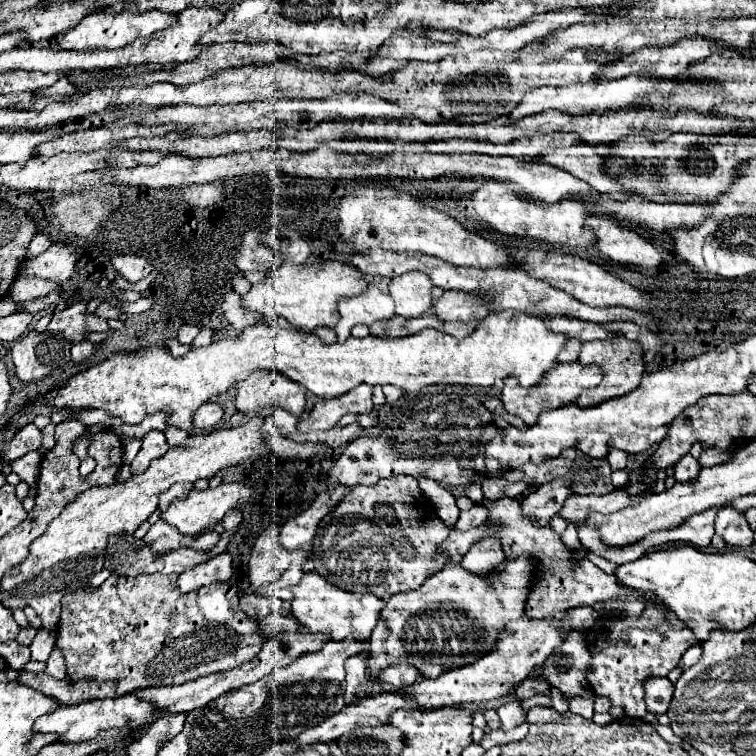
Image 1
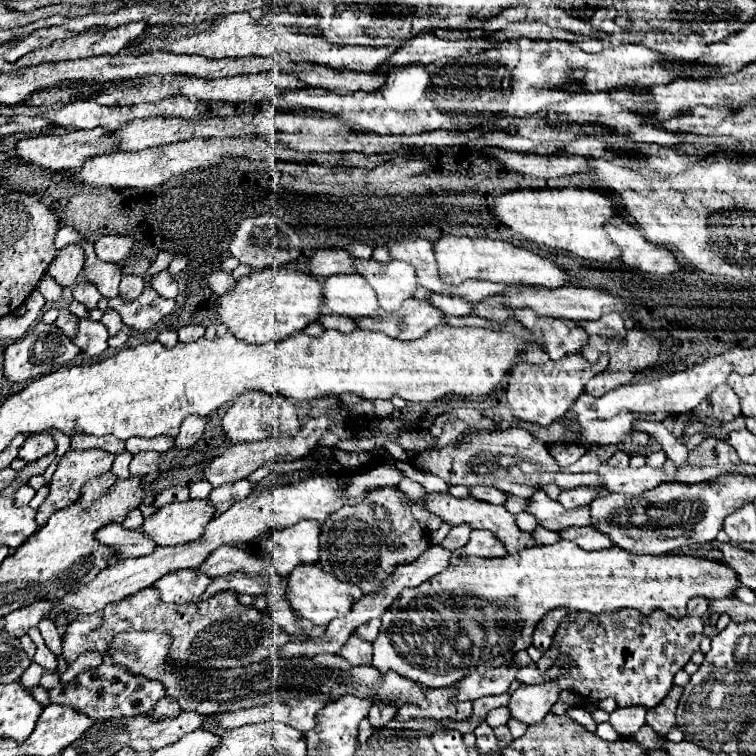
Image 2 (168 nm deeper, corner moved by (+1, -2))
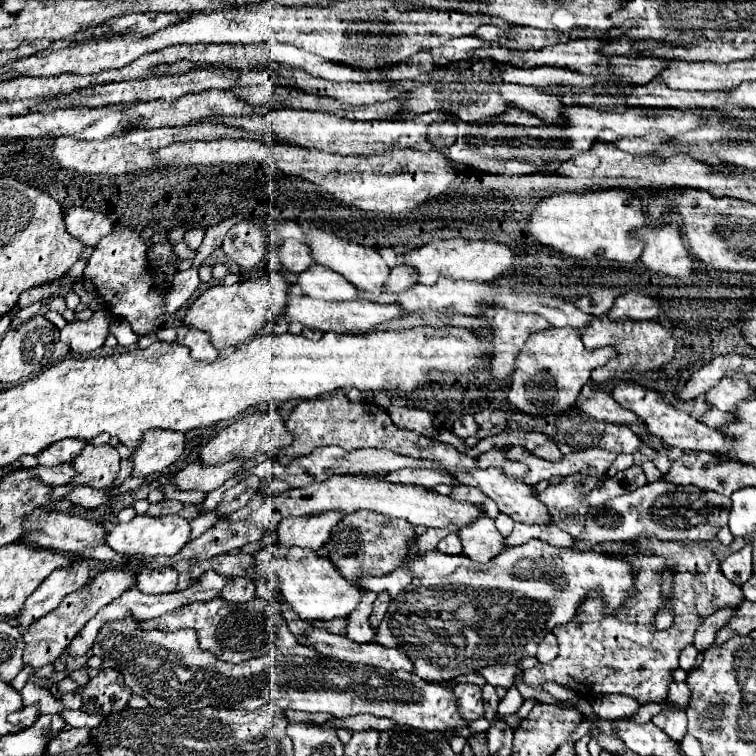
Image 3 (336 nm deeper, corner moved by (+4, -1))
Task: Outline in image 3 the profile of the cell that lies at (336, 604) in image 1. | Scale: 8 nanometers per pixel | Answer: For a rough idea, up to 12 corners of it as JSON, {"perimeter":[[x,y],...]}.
{"perimeter":[[314,550],[256,554],[304,620],[348,616],[360,590]]}

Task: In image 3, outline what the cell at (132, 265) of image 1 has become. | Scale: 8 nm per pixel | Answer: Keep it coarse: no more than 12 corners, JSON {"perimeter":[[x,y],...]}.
{"perimeter":[[72,206],[68,232],[96,246],[112,232],[104,212]]}

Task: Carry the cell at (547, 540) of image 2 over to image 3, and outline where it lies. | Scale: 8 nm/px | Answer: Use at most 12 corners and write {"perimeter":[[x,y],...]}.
{"perimeter":[[494,520],[460,528],[464,554],[488,562],[506,548]]}

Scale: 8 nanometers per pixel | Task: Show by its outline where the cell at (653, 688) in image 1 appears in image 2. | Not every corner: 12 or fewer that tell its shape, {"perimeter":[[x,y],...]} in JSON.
{"perimeter":[[681,687],[671,695],[659,707],[647,709],[647,723],[657,733],[677,725],[675,709]]}

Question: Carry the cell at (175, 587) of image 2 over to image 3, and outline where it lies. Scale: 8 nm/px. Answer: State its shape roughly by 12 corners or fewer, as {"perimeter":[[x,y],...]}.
{"perimeter":[[144,568],[136,588],[144,594],[174,592],[174,568]]}

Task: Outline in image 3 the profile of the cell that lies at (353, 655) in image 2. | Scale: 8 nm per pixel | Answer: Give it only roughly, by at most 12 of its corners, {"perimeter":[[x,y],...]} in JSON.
{"perimeter":[[362,592],[358,608],[348,616],[348,638],[372,642],[368,624],[376,594]]}

